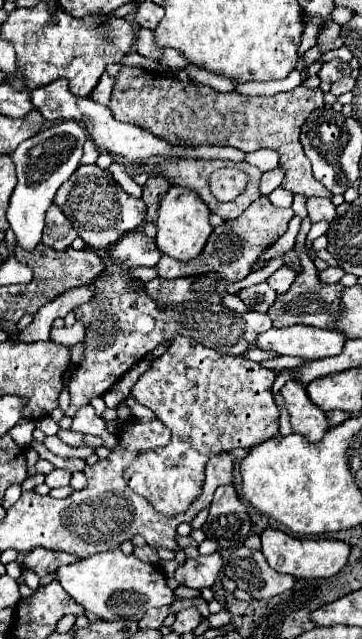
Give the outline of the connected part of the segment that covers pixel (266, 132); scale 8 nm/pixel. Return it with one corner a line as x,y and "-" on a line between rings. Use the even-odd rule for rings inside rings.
121,67
115,77
109,109
117,121
127,121
153,135
177,143
177,145
226,145
245,153
257,149
273,149
279,153
279,167
285,171
283,189
293,195
301,193
305,197
333,197
333,193
319,183
311,173
311,163
303,153
299,143
299,131
309,113
317,107
325,107
321,89
295,87
287,93
277,93
273,97
249,97
239,93
217,93
207,85
183,83
175,77
149,73
141,67
-
201,113
201,119
195,115

